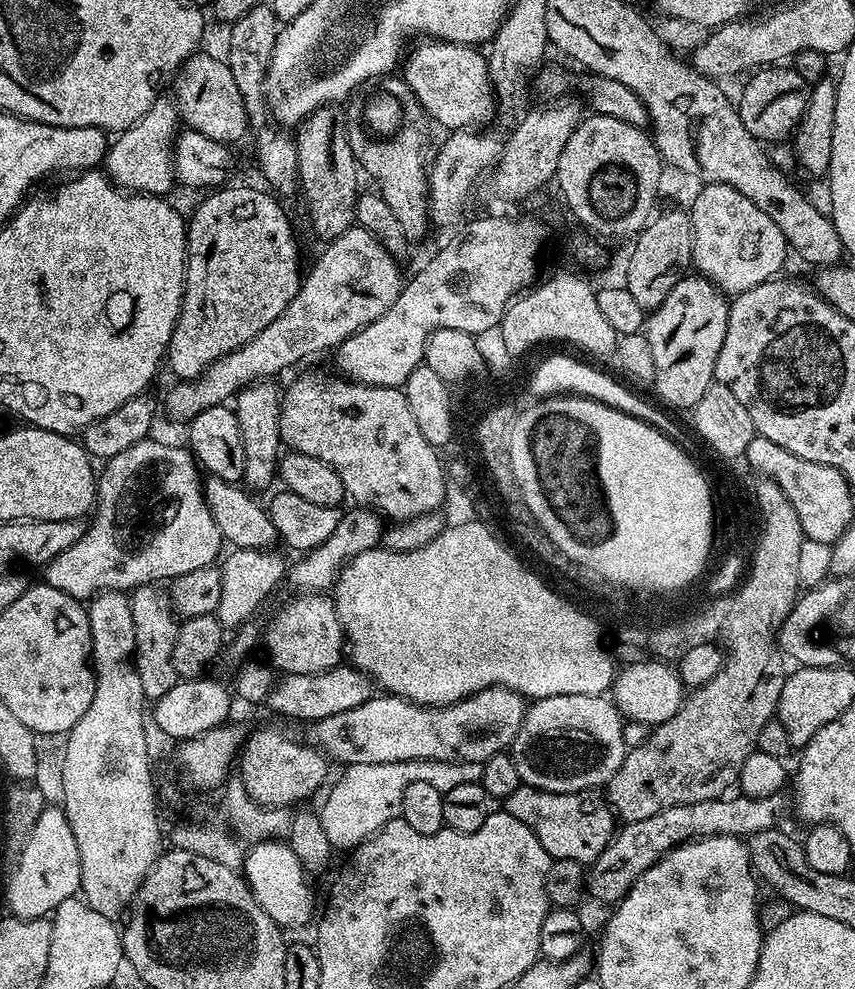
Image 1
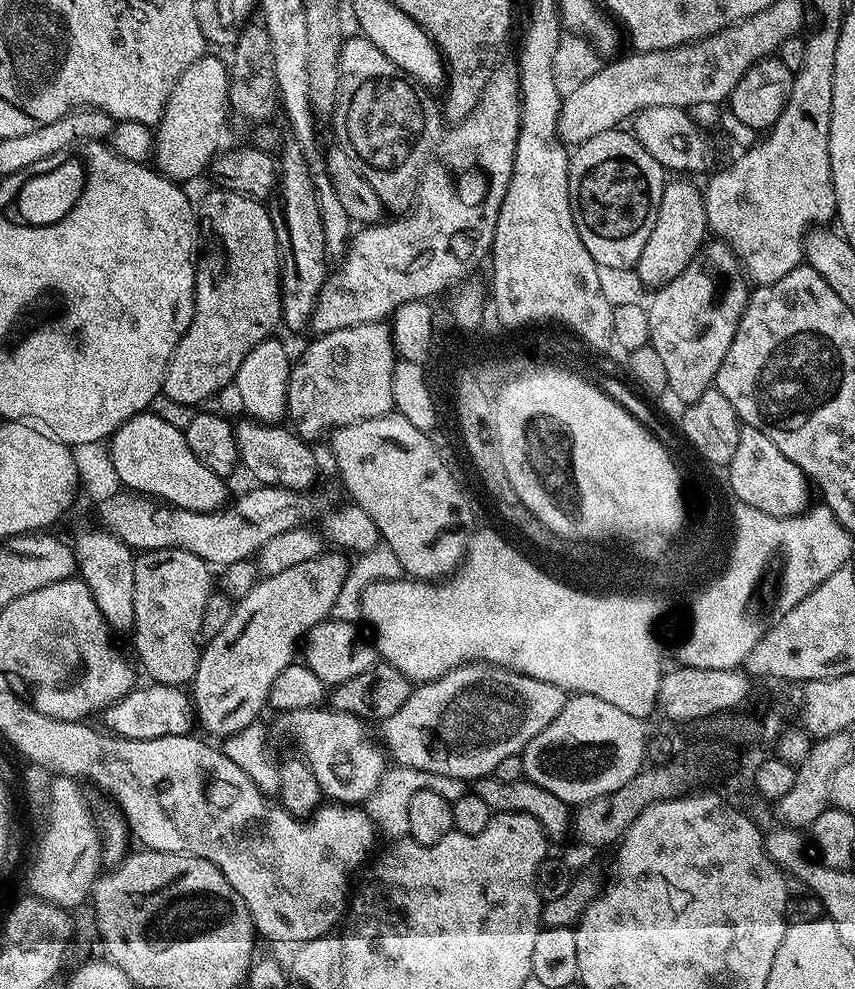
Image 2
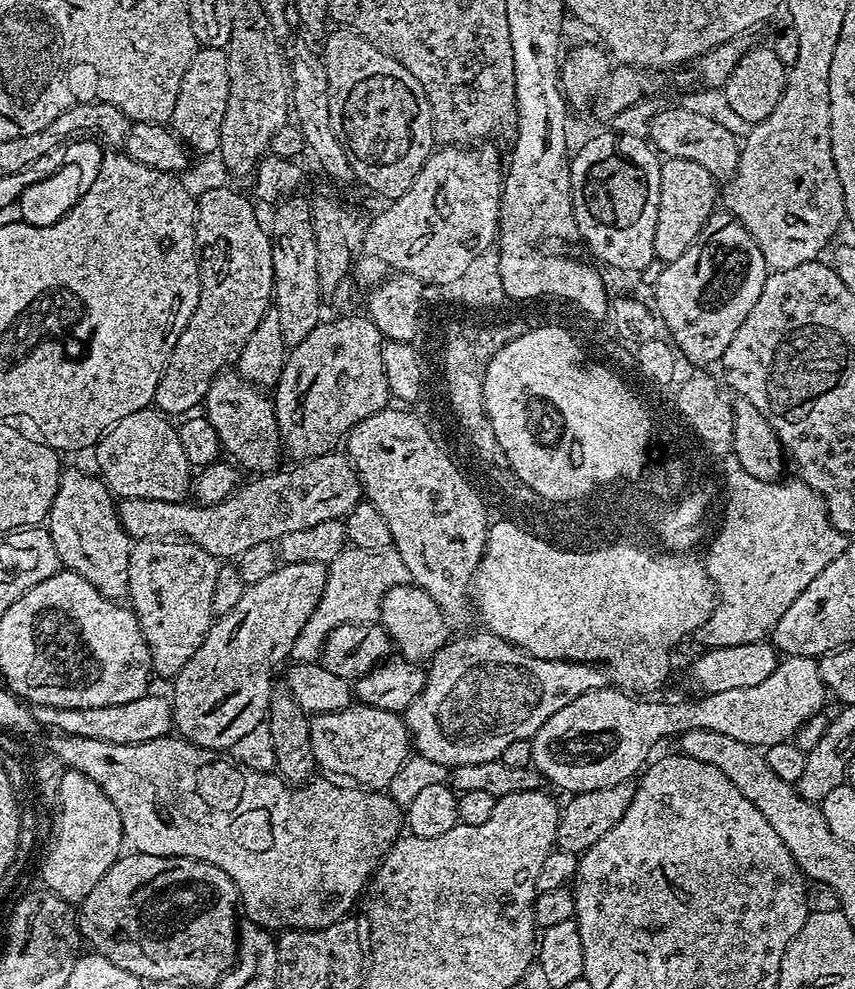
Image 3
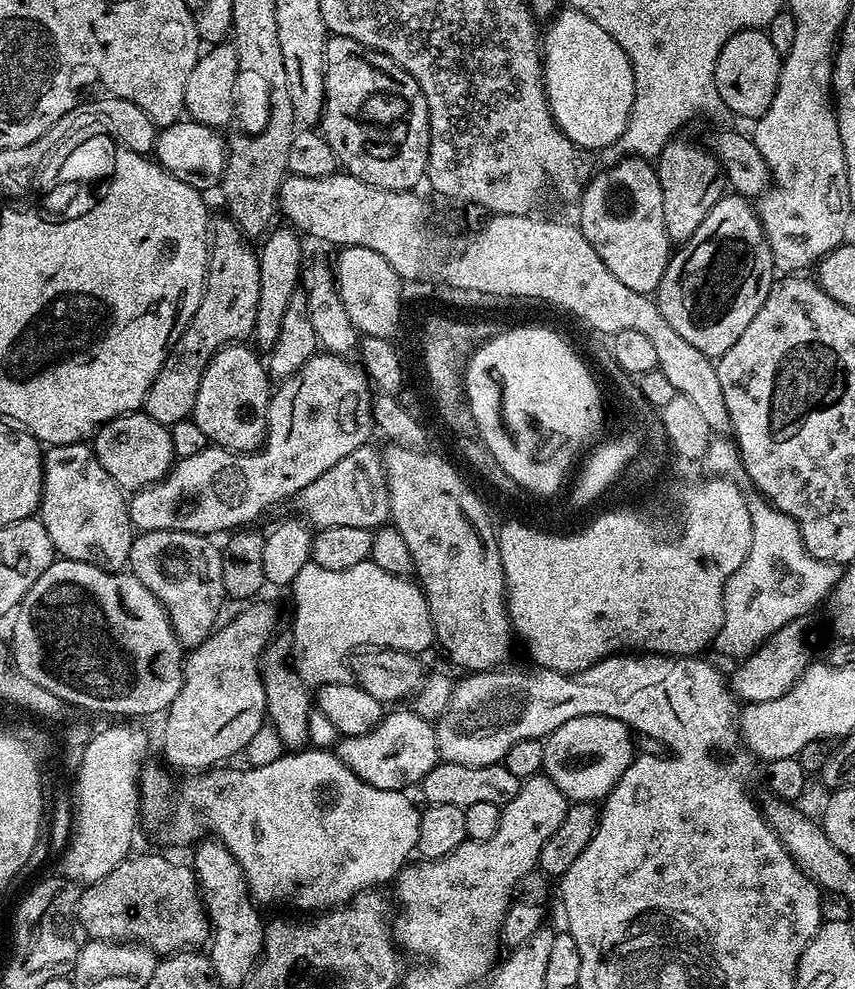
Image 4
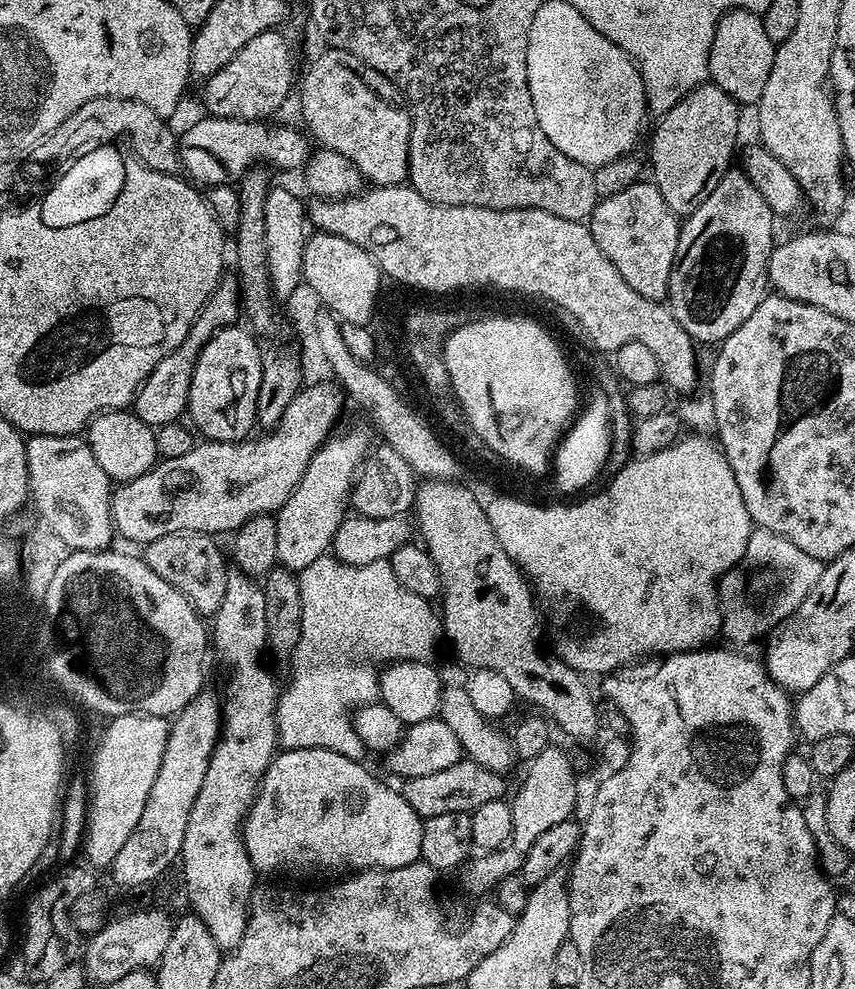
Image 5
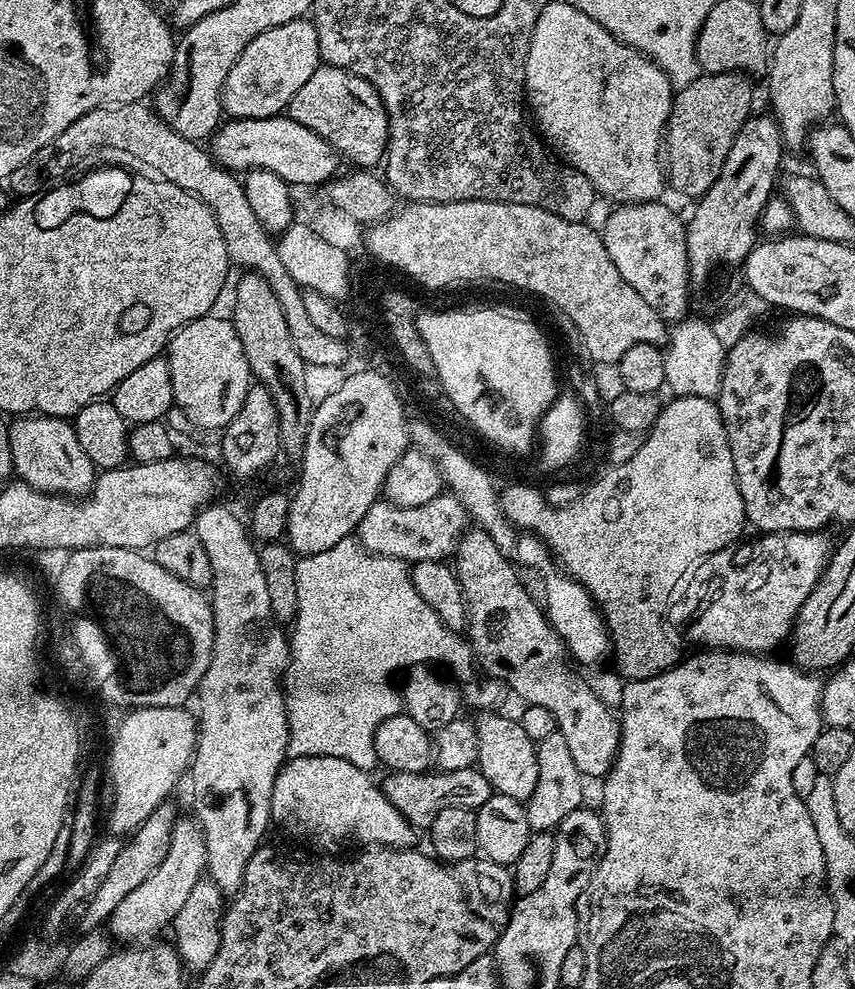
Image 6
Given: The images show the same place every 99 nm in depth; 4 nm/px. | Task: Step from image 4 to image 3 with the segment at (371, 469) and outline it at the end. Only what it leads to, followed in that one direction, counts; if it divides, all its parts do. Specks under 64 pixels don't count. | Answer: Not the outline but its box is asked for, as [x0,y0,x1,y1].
[117,450,362,560]

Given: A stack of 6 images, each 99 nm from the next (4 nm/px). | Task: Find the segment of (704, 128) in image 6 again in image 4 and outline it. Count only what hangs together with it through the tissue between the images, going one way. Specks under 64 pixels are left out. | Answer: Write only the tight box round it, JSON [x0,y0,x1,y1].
[654,138,722,246]

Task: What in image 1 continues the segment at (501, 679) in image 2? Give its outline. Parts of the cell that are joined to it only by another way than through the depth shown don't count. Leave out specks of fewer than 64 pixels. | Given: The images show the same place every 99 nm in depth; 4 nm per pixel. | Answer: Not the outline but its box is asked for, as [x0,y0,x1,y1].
[307,686,525,766]

